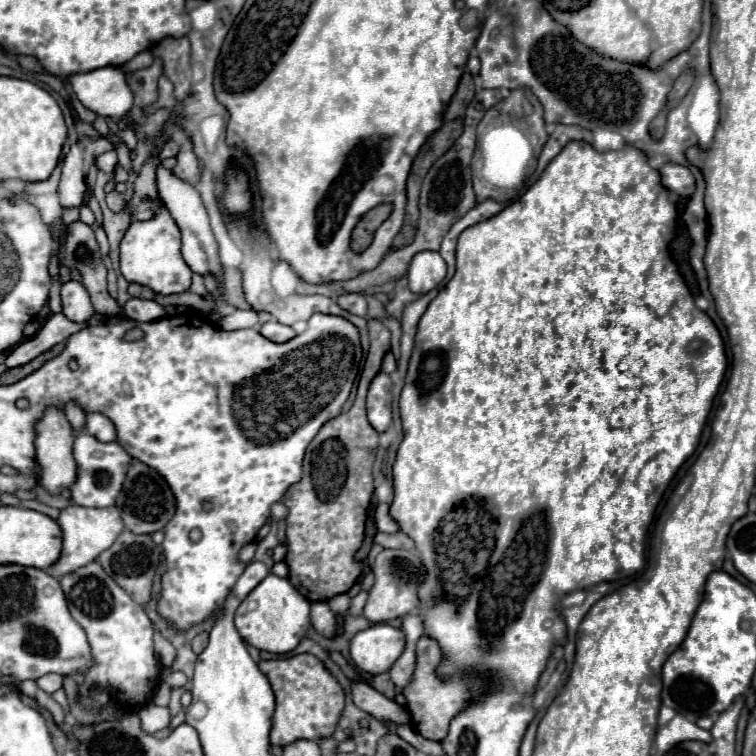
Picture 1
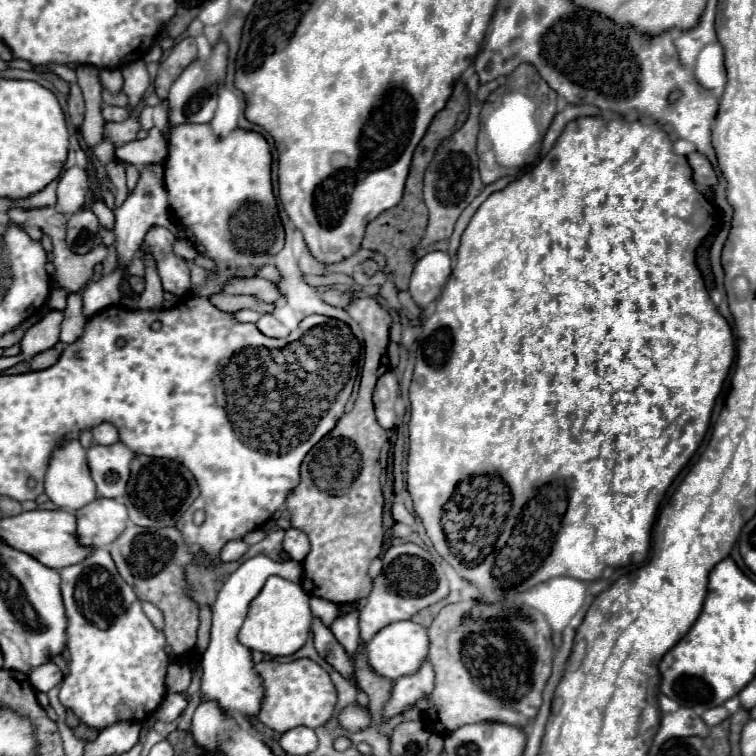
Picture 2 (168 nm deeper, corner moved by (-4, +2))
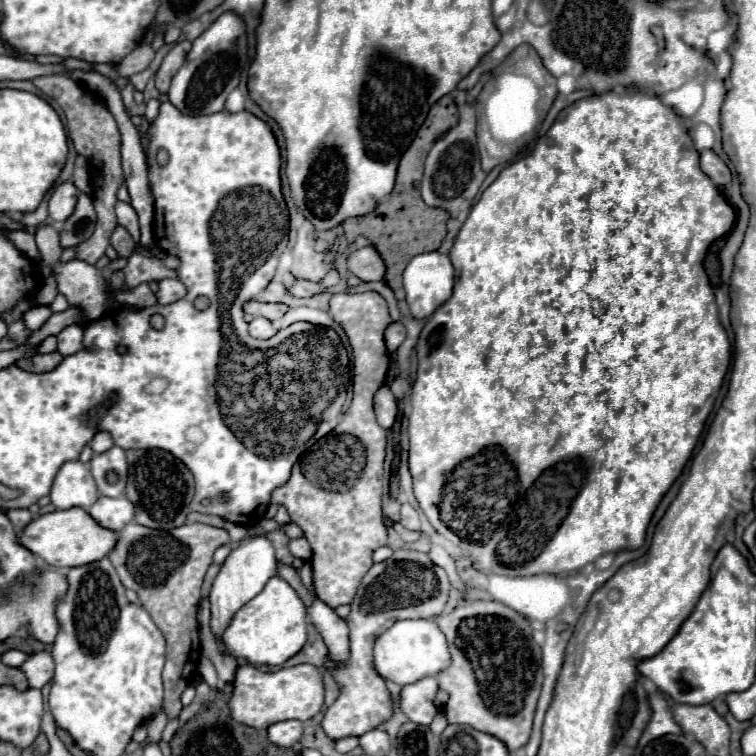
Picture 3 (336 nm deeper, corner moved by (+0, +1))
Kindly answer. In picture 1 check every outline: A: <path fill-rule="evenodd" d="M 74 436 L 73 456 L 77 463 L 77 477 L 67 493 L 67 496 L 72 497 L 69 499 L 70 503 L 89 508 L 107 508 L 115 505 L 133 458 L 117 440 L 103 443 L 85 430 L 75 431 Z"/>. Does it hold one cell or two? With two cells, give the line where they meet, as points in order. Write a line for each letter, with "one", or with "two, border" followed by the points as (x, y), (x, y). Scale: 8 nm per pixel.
A: one

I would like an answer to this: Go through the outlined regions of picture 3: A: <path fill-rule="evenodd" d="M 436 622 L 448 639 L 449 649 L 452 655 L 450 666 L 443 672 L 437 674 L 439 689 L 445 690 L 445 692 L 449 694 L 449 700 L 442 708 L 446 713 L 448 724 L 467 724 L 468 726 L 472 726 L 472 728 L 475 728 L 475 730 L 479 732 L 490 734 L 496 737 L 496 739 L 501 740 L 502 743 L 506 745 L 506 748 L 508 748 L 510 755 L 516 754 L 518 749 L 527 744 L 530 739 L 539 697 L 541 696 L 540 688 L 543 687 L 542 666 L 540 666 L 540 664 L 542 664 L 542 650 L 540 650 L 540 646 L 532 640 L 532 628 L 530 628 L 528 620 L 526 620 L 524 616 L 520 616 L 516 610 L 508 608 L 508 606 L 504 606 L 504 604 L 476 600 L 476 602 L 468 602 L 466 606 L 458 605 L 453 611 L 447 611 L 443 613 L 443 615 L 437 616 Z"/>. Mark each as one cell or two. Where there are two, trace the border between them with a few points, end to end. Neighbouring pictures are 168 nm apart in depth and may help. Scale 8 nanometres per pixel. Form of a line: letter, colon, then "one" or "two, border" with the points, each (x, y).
A: one

